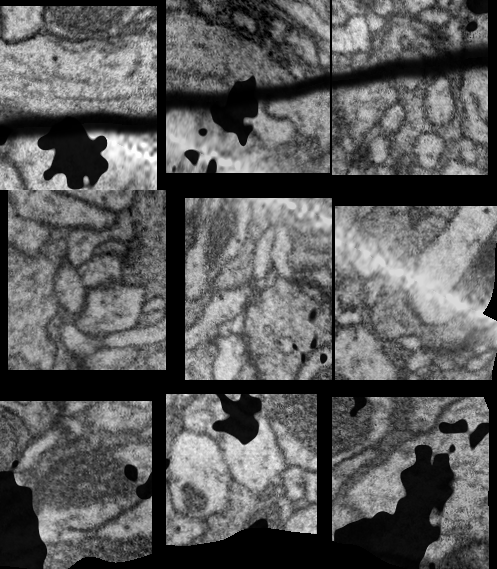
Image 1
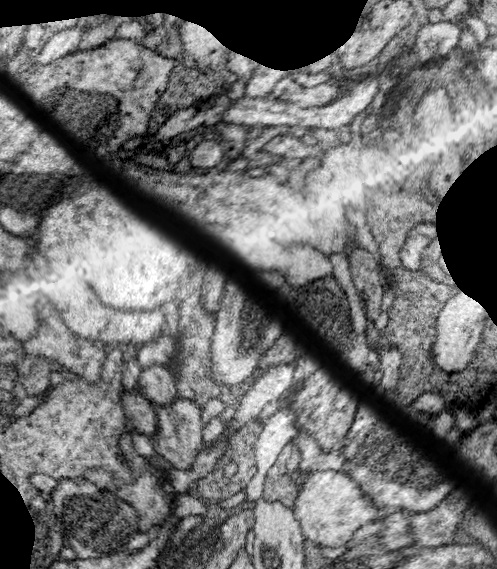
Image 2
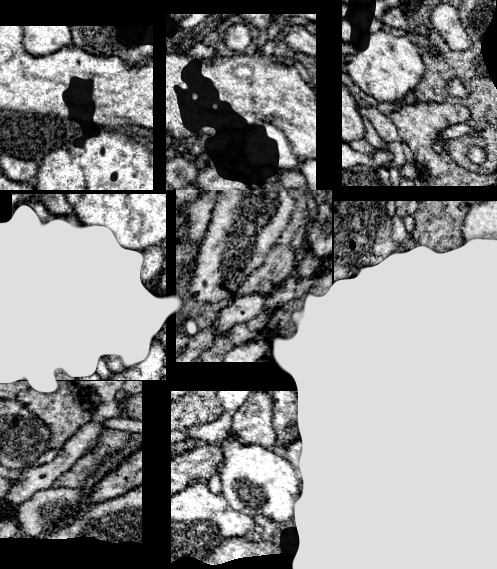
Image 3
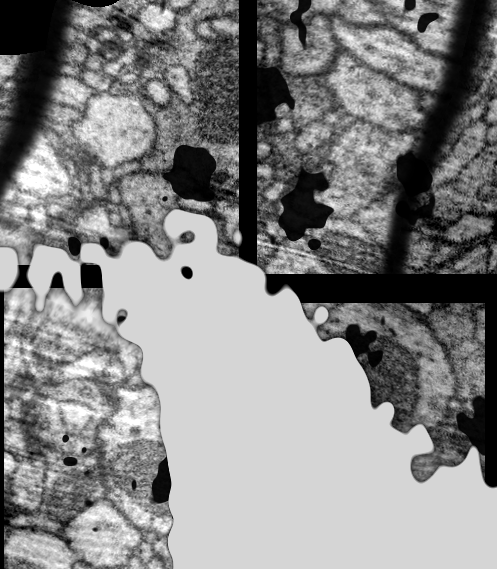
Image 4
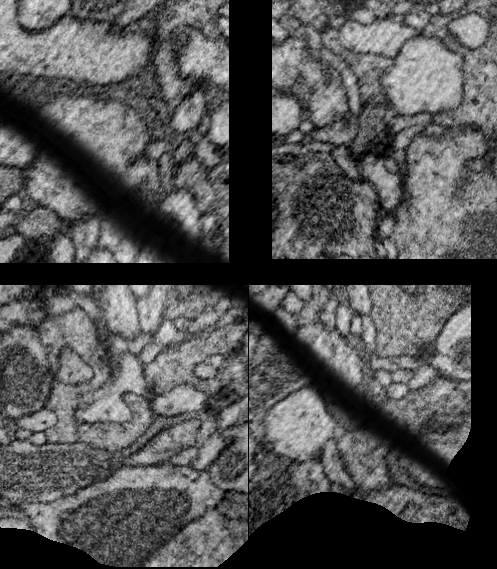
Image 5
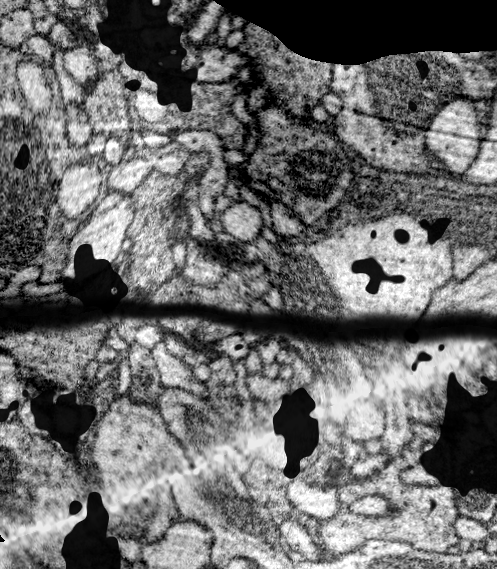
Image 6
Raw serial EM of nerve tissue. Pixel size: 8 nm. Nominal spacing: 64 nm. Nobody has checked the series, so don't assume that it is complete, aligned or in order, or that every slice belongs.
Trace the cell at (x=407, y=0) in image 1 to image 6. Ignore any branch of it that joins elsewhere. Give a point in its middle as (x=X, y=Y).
(x=82, y=64)

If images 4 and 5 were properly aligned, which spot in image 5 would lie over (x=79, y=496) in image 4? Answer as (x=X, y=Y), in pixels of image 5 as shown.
(x=285, y=378)

